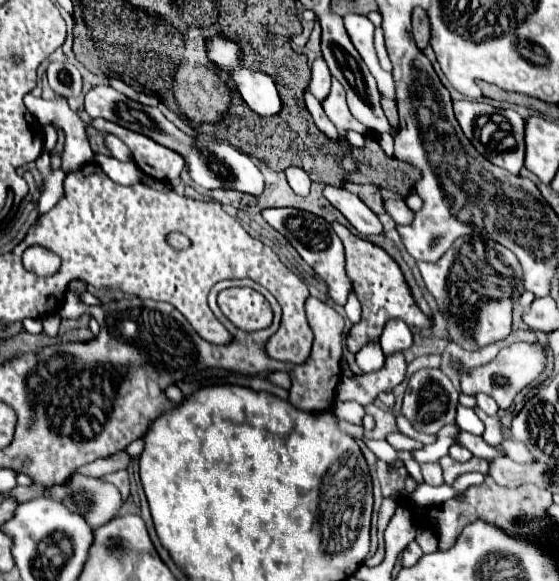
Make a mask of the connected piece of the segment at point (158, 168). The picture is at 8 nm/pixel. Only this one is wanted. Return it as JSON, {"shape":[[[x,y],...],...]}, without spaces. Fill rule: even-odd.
{"shape":[[[94,119],[92,125],[100,131],[114,133],[118,139],[122,139],[130,147],[132,157],[144,175],[158,181],[174,181],[180,177],[184,169],[184,159],[178,153],[172,153],[170,149],[156,145],[156,141],[106,119]]]}

